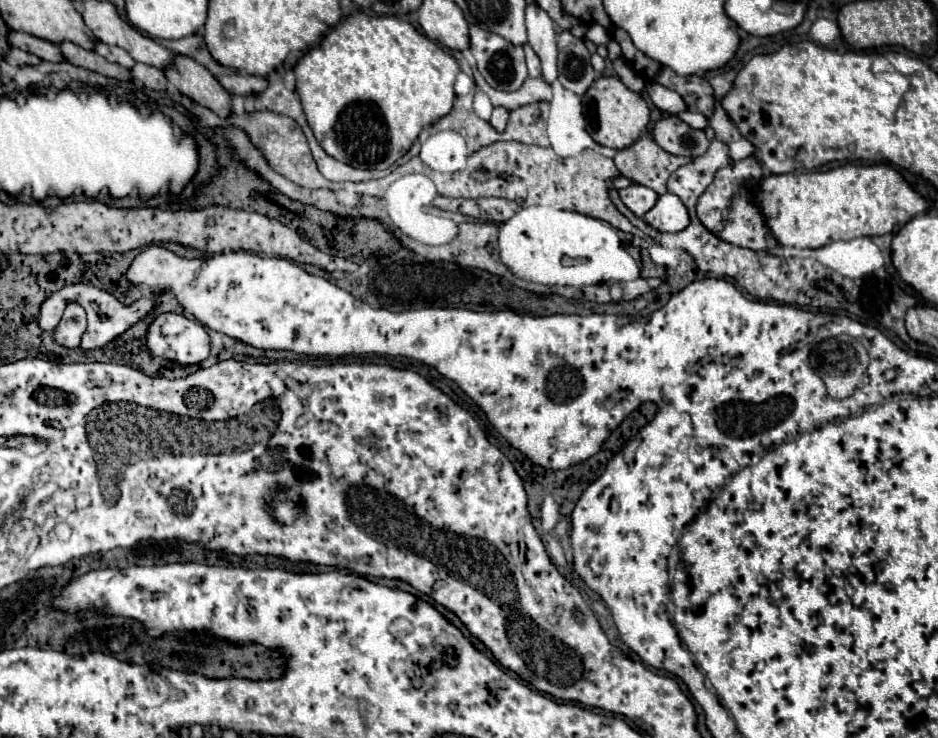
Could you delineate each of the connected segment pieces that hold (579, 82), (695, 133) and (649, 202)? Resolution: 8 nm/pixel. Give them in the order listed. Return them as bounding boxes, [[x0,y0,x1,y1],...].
[[558,30,596,96],[654,116,710,156],[618,184,658,216]]

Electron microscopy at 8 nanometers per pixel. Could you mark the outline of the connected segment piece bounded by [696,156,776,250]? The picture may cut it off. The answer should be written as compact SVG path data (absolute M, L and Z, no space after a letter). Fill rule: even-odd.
M754 156L738 160L738 162L730 162L726 168L720 168L716 172L712 184L698 198L698 204L696 204L698 220L720 240L730 242L734 246L742 246L742 248L750 248L750 250L774 248L776 240L770 234L770 230L764 226L764 218L762 218L760 210L752 202L746 202L746 198L744 198L744 194L750 192L750 186L756 184L758 180L762 180L764 176L766 174L762 172L762 166Z

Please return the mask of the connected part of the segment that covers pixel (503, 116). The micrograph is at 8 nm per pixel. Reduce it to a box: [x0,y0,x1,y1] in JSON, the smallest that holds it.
[490,108,508,132]

